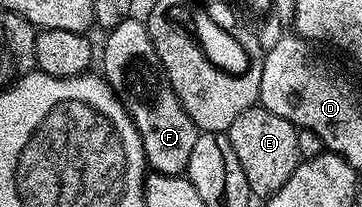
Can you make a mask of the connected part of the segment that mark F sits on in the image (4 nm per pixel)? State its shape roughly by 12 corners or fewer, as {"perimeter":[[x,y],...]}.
{"perimeter":[[146,22],[106,32],[101,74],[148,168],[183,175],[201,132]]}

